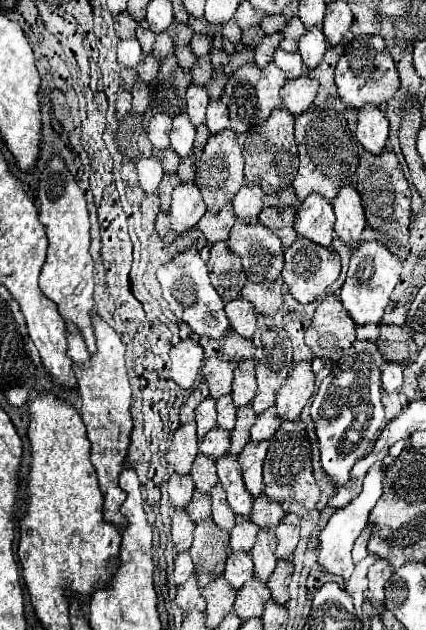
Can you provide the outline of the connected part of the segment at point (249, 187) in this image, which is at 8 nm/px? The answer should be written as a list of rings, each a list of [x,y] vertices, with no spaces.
[[[243,184],[231,202],[235,216],[243,222],[257,222],[257,216],[263,210],[261,198],[263,198],[263,192],[257,184]]]

